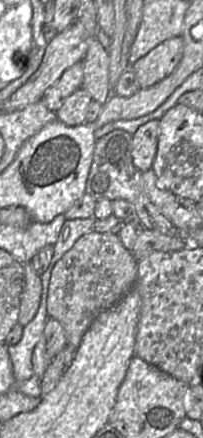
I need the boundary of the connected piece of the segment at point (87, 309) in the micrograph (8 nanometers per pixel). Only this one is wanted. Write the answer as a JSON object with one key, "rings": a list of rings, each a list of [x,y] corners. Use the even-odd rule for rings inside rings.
{"rings":[[[94,230],[81,236],[55,264],[48,287],[47,313],[63,326],[67,344],[75,348],[94,319],[103,311],[115,306],[133,287],[136,287],[138,260],[121,242],[118,234],[99,233]]]}

